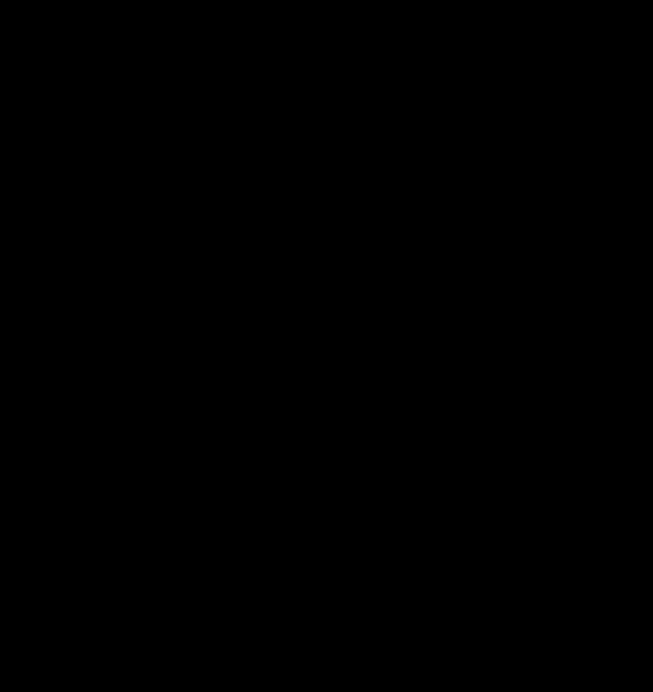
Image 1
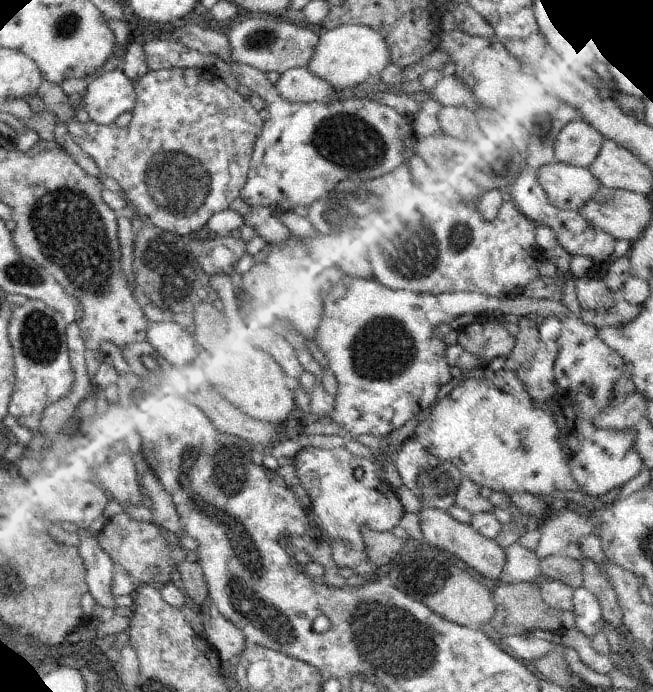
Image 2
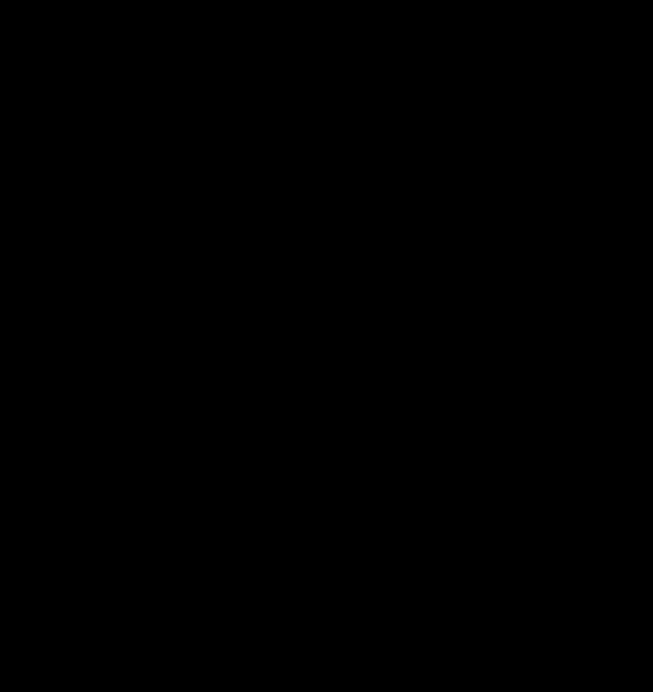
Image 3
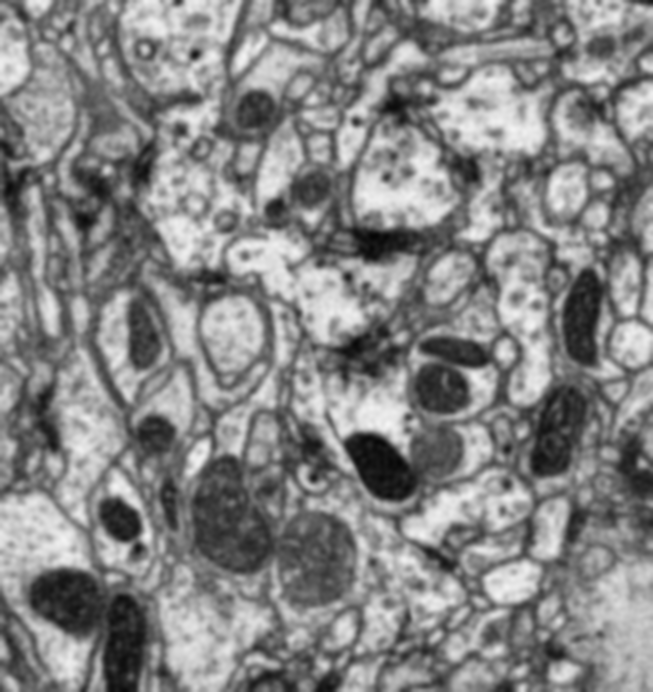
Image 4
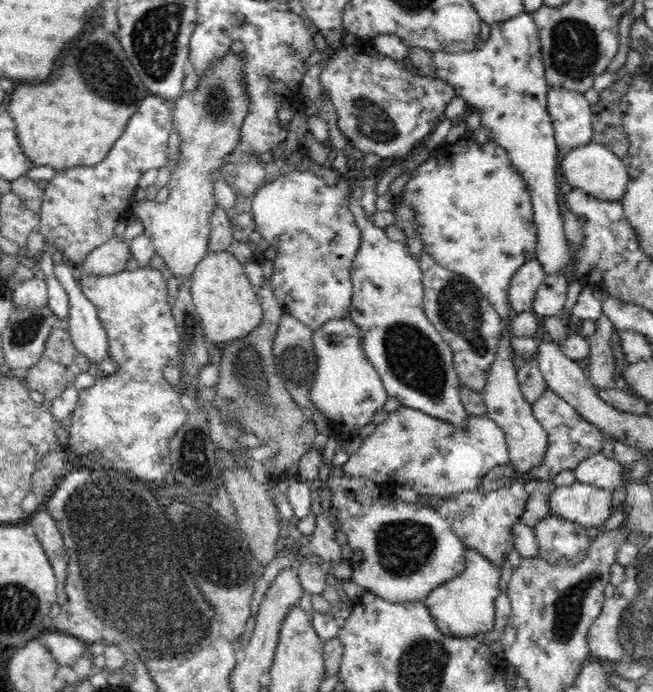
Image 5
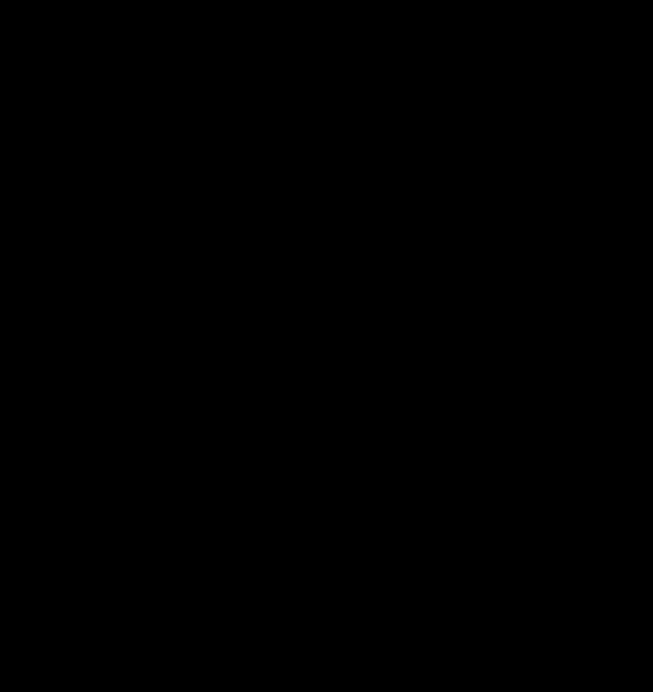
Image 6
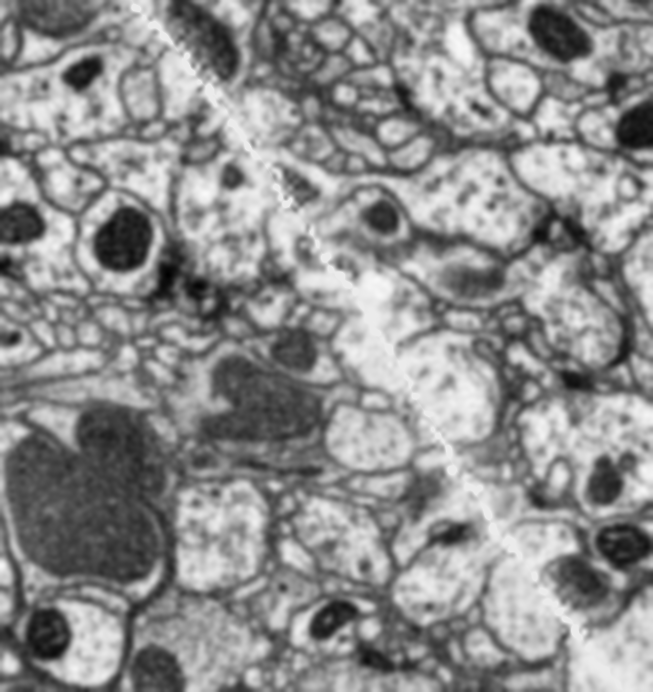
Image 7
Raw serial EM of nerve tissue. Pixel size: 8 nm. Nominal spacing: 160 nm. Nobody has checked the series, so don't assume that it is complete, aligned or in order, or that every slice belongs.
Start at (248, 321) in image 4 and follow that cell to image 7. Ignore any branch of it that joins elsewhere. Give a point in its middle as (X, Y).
(367, 442)

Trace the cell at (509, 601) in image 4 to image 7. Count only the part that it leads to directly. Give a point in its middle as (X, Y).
(515, 83)

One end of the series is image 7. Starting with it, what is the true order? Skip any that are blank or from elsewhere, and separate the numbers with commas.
7, 5, 2, 4

